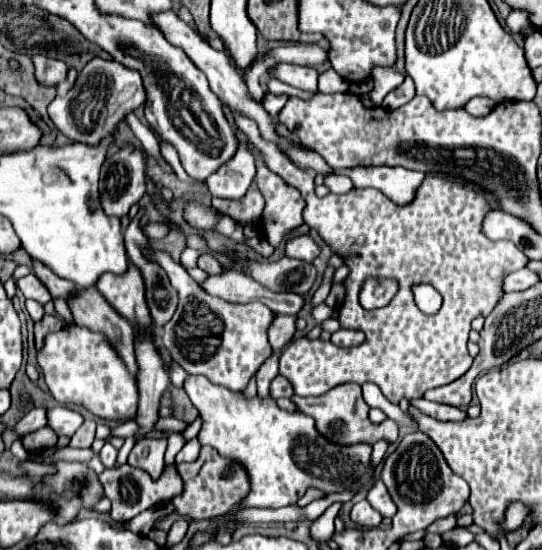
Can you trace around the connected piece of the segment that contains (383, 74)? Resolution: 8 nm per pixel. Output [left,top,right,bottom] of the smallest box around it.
[363,67,405,107]

